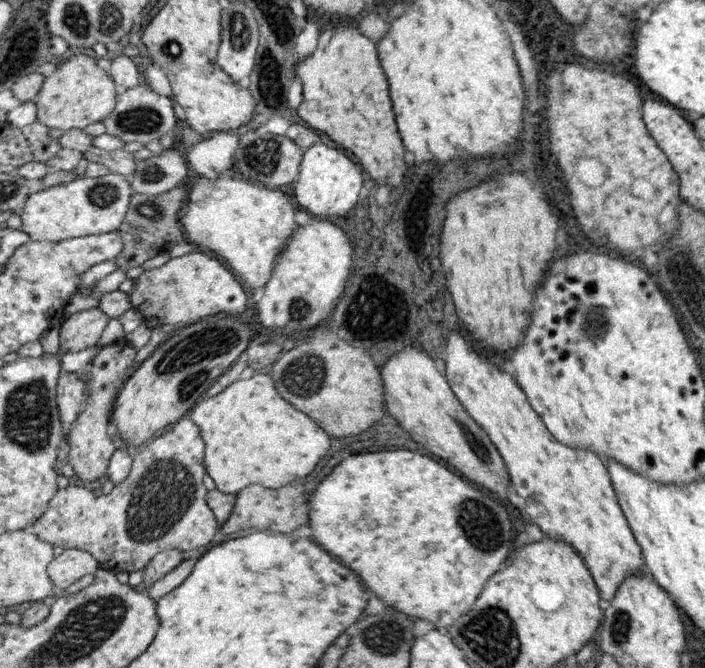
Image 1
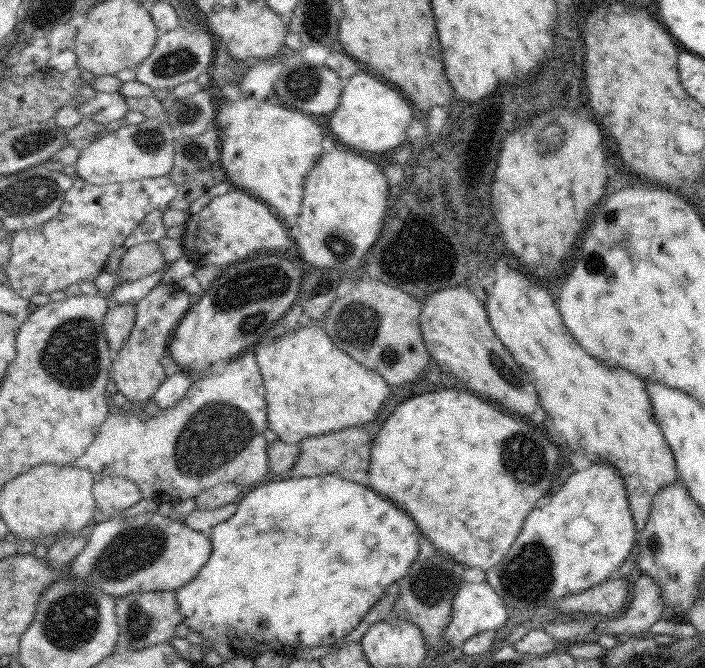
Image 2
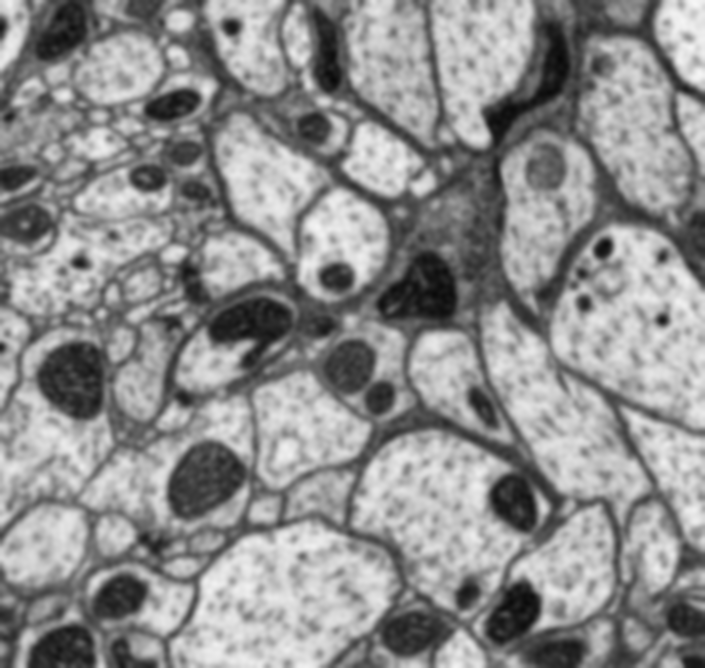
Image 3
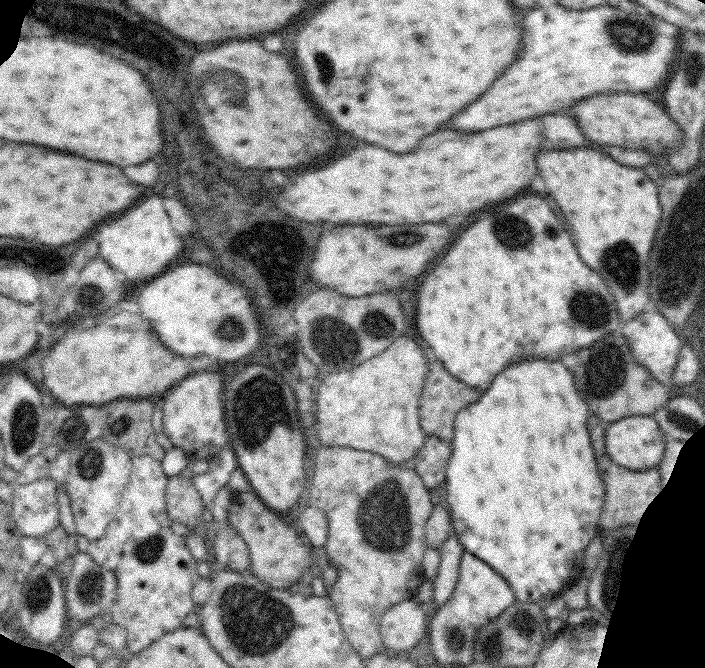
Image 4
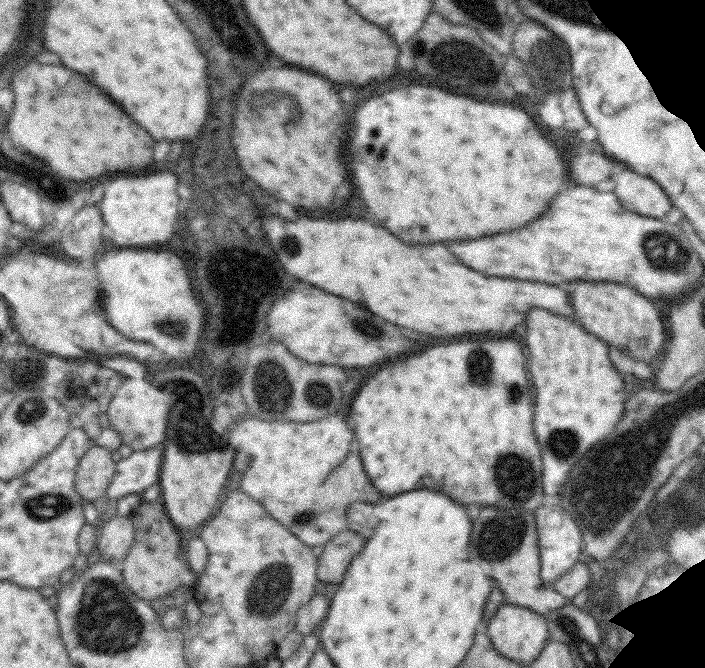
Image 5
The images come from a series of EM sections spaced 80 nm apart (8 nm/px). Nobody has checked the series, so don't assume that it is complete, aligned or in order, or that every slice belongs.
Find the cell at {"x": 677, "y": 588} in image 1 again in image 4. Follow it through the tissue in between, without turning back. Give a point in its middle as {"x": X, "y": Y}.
{"x": 566, "y": 56}

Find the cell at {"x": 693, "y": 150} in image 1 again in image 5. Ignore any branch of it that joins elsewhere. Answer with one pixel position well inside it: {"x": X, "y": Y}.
{"x": 401, "y": 12}

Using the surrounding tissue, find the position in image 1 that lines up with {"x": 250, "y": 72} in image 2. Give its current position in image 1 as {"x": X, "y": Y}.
{"x": 212, "y": 140}

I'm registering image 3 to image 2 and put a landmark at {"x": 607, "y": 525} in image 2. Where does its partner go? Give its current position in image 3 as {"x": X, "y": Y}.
{"x": 588, "y": 577}

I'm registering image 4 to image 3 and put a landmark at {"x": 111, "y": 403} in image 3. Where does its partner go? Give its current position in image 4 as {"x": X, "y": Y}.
{"x": 287, "y": 594}

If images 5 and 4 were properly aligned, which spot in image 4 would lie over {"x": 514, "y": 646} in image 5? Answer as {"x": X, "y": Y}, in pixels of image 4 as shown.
{"x": 631, "y": 456}

